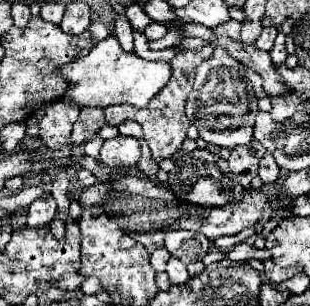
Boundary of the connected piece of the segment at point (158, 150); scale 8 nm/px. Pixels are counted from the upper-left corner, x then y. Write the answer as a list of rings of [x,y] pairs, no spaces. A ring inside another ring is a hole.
[[[207,46],[203,48],[203,51],[191,51],[191,53],[175,55],[171,59],[173,77],[169,79],[169,83],[165,85],[165,89],[161,89],[161,93],[151,99],[149,107],[137,109],[133,105],[113,105],[113,107],[107,107],[105,109],[105,121],[109,125],[119,125],[125,119],[137,121],[143,127],[143,137],[145,137],[145,141],[147,141],[153,157],[155,159],[171,157],[175,151],[179,151],[183,139],[187,137],[185,135],[187,133],[187,127],[191,125],[191,121],[185,115],[185,101],[187,101],[187,95],[189,95],[189,91],[193,87],[193,75],[195,75],[197,63],[201,63],[203,60],[209,58],[213,53],[213,49],[213,46]]]

